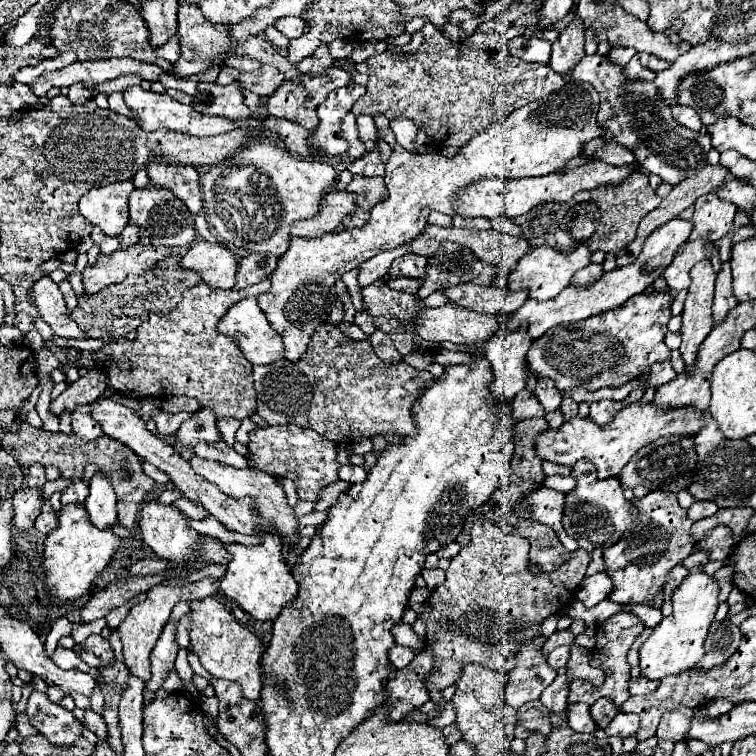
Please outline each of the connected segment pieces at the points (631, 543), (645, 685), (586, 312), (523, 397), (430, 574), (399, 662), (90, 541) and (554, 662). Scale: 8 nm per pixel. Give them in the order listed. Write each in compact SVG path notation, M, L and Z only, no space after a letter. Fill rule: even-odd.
M650 491L640 499L634 497L632 503L638 507L640 515L630 529L638 529L638 533L632 533L634 539L624 537L612 547L604 549L604 563L608 567L608 575L614 581L610 599L616 603L662 601L666 575L692 553L694 543L690 539L690 527L694 521L690 521L686 509L678 505L676 495L668 495L666 491Z
M644 677L632 679L630 681L630 695L646 695L648 691L656 691L654 689L656 685L660 685L660 681L652 681L652 679L644 679Z
M672 219L672 221L664 223L662 227L658 227L658 229L654 229L650 233L650 237L644 243L642 255L632 265L618 267L618 269L614 269L610 273L604 273L592 287L586 287L586 289L580 289L580 287L572 287L570 285L570 287L566 287L560 295L556 295L550 301L534 301L534 299L528 299L518 311L514 311L512 321L510 321L510 327L516 329L526 319L530 323L528 335L532 339L538 339L538 337L542 337L548 329L552 329L558 323L586 319L590 315L598 315L602 311L616 309L616 307L624 305L636 293L646 291L664 273L664 269L672 263L672 257L674 257L676 249L682 243L688 241L690 231L692 231L692 223L690 221L684 221L684 219Z
M524 389L512 401L512 415L516 419L524 421L524 419L532 419L532 417L544 417L546 411L544 411L544 407L540 407L540 401L536 399L534 393L530 393L528 389Z
M432 569L432 571L422 571L422 577L424 577L424 581L426 581L426 585L430 587L430 589L436 589L440 583L444 583L444 579L446 579L446 573L442 571L442 569Z
M396 645L396 647L392 647L392 651L390 651L390 661L392 661L392 665L396 667L396 669L402 669L402 667L406 667L412 659L414 659L414 649L412 647L402 647L402 645Z
M66 505L58 515L58 527L48 533L44 541L44 573L46 573L46 591L52 597L74 601L88 593L96 575L108 565L112 555L120 549L122 541L114 535L112 529L96 529L88 519L84 505Z
M556 647L556 649L548 655L548 665L550 665L552 669L566 667L568 657L570 657L570 647Z

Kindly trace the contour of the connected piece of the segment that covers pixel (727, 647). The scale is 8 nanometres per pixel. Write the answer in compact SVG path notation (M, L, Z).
M724 621L720 625L714 623L704 641L706 653L700 659L698 667L694 667L694 669L708 671L708 669L724 663L730 655L734 655L738 645L740 645L740 629L736 625L732 625L730 621Z

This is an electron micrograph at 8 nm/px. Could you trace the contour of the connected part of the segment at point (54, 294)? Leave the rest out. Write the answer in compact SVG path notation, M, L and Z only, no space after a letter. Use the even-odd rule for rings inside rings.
M48 275L38 279L28 295L32 297L40 317L52 327L54 335L78 337L78 339L84 337L84 331L68 317L68 309L64 305L62 293Z

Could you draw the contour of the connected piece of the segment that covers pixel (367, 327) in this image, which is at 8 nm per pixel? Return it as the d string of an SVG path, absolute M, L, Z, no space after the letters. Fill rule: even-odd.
M366 311L356 313L356 315L354 315L354 323L356 323L356 325L358 325L366 335L372 335L372 331L376 331L374 321L372 321L372 317L370 317Z

